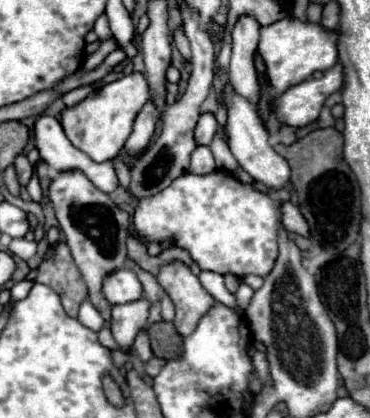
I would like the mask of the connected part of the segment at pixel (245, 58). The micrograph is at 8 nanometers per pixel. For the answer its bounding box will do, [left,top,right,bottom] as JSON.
[230,16,260,102]

